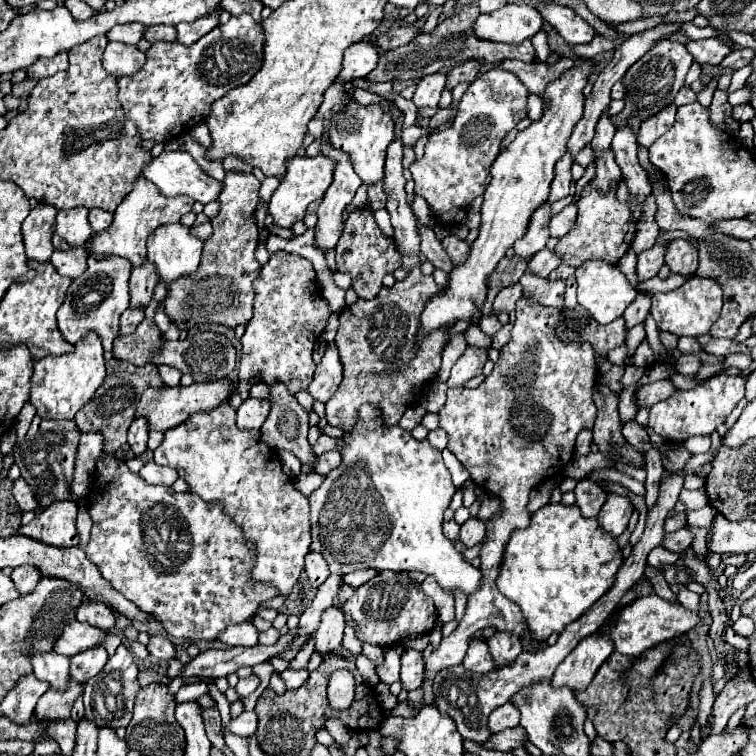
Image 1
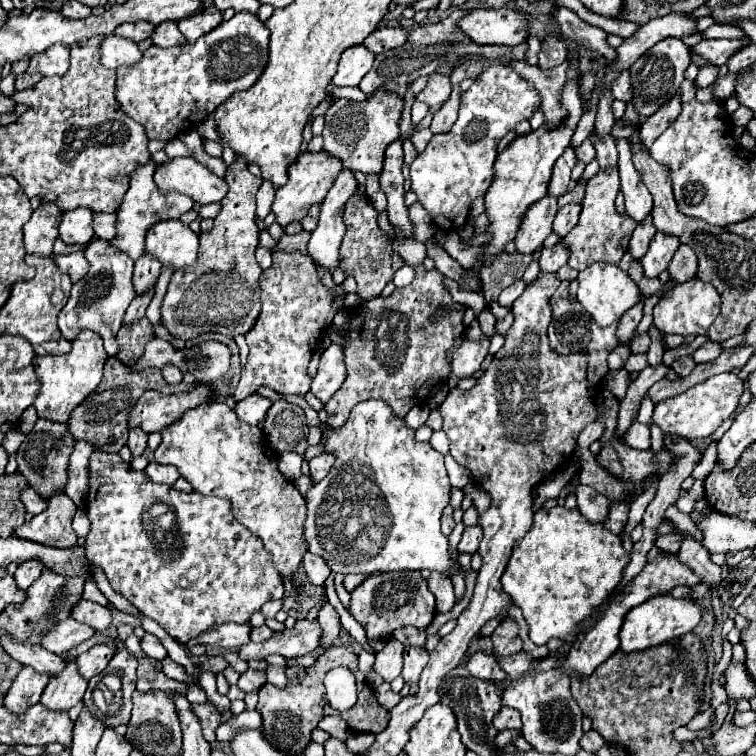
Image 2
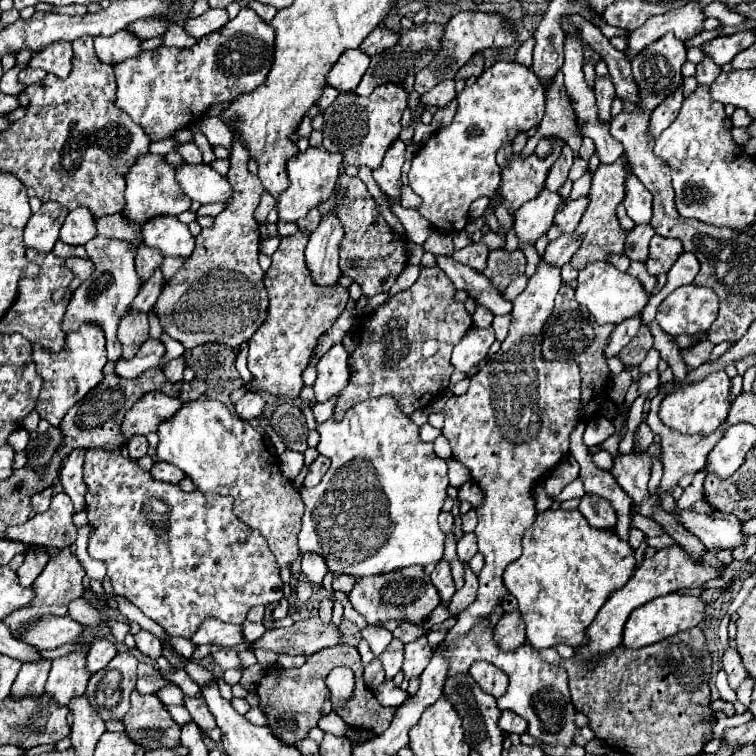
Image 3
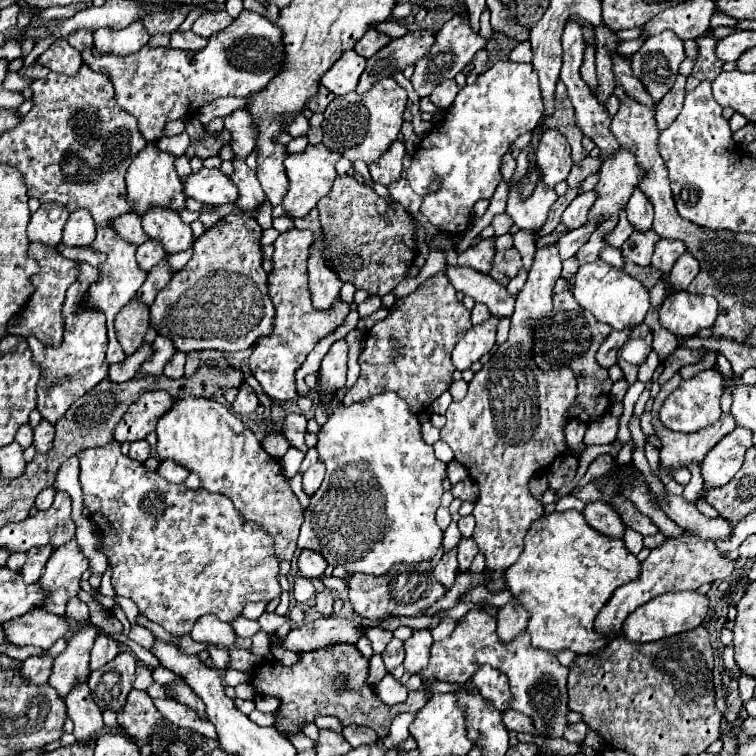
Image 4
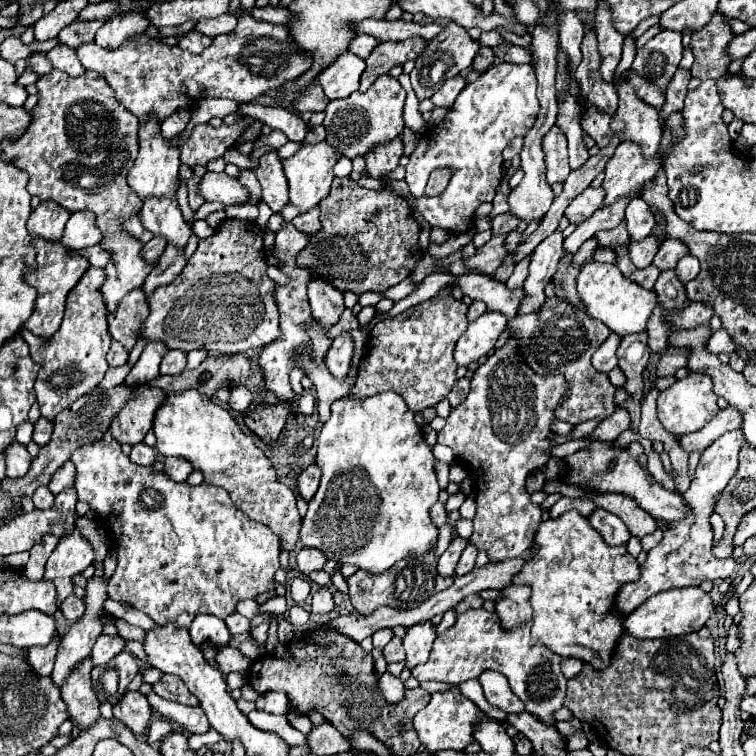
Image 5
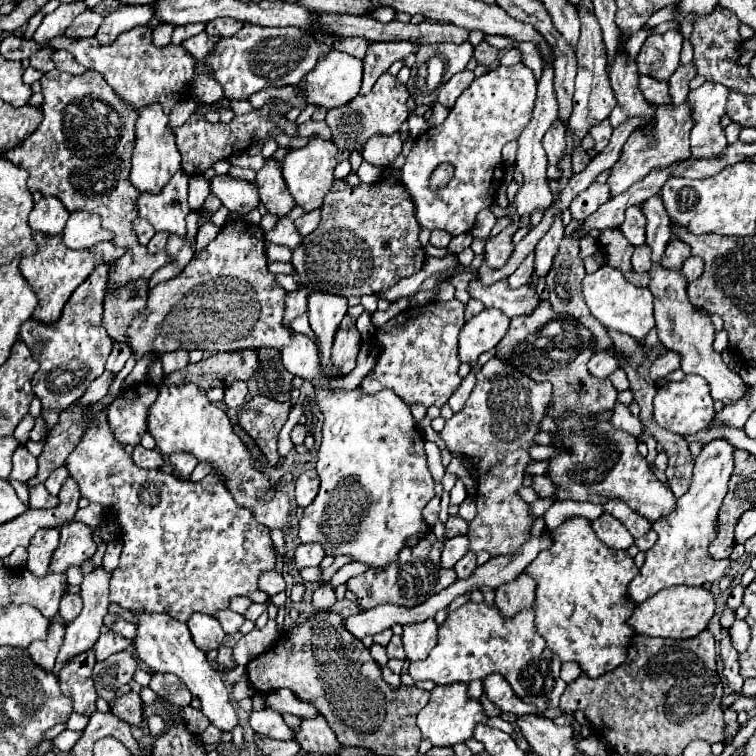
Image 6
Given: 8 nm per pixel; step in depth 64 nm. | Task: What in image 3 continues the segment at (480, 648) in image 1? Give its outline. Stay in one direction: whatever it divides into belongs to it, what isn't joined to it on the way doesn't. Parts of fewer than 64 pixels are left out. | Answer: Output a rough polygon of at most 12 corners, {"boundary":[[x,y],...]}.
{"boundary":[[486,660],[470,666],[476,684],[500,698],[508,676]]}

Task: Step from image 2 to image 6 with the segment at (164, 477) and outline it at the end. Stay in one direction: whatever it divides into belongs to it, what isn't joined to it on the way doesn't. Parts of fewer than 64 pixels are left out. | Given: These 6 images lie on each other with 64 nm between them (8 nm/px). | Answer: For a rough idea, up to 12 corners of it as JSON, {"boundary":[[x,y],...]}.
{"boundary":[[186,452],[172,454],[172,474],[190,478],[198,460]]}

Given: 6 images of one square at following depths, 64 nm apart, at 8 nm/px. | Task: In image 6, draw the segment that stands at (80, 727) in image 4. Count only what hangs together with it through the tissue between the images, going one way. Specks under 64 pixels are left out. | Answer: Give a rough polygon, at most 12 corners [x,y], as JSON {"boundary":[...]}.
{"boundary":[[94,650],[72,658],[60,672],[62,694],[74,712],[96,712]]}

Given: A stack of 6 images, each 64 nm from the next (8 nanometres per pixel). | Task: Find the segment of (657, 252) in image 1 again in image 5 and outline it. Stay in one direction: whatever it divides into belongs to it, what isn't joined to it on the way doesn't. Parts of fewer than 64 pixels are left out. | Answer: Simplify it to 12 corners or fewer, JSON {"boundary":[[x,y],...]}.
{"boundary":[[666,238],[654,266],[674,270],[678,260],[688,254],[686,244]]}

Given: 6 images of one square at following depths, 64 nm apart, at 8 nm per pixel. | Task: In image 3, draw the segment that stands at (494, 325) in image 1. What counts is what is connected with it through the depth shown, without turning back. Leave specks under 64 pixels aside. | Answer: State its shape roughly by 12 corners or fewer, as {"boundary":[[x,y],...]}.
{"boundary":[[478,306],[472,320],[478,328],[492,326],[494,316]]}

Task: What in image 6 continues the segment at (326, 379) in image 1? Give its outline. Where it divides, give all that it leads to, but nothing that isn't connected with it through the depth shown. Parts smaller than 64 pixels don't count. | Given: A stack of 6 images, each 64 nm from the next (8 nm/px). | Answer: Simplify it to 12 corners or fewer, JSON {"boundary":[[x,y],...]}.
{"boundary":[[336,332],[332,364],[342,376],[354,370],[360,332]]}

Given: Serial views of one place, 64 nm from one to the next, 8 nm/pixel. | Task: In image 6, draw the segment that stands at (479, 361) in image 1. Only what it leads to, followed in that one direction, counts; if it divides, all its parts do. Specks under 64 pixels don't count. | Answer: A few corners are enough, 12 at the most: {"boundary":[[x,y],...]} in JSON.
{"boundary":[[498,310],[468,320],[458,342],[460,362],[496,348],[510,320]]}

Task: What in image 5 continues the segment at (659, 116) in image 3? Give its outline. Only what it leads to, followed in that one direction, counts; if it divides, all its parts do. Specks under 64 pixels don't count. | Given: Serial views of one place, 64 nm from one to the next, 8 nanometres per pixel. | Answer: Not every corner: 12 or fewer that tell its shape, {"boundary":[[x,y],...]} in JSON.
{"boundary":[[678,70],[666,90],[666,102],[660,108],[660,124],[670,114],[682,112],[688,70]]}

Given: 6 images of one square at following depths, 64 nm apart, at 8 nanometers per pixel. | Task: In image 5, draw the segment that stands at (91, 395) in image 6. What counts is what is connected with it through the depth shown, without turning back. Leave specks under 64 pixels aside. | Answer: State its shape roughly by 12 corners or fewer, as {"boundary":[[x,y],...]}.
{"boundary":[[130,362],[110,368],[104,380],[102,388],[122,384],[132,370]]}

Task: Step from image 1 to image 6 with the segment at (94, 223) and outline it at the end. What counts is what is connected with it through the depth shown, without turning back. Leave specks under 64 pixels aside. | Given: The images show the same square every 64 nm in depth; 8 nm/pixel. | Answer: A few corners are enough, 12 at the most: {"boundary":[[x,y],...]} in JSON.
{"boundary":[[134,218],[132,224],[138,238],[146,246],[156,234],[148,220]]}

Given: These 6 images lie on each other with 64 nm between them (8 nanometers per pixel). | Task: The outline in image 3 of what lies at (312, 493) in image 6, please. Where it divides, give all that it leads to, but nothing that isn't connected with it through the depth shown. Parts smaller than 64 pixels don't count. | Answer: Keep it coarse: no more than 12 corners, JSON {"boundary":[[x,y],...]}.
{"boundary":[[318,456],[304,478],[304,486],[316,486],[330,468],[326,456]]}

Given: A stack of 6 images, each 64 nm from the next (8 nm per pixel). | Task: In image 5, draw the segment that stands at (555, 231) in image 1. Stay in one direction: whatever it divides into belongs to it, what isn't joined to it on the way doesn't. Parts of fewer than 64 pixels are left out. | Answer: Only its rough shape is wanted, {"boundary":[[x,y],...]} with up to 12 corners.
{"boundary":[[586,188],[564,216],[578,226],[600,208],[602,188]]}

